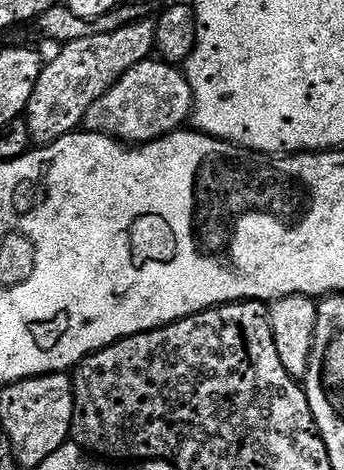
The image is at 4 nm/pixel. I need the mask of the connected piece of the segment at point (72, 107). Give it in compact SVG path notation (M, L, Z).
M151 18L140 19L114 33L102 33L98 37L82 37L82 41L65 43L52 60L40 69L38 85L28 102L26 122L32 142L47 145L70 135L83 124L86 113L98 97L105 95L134 65L149 58L155 52L156 24Z

